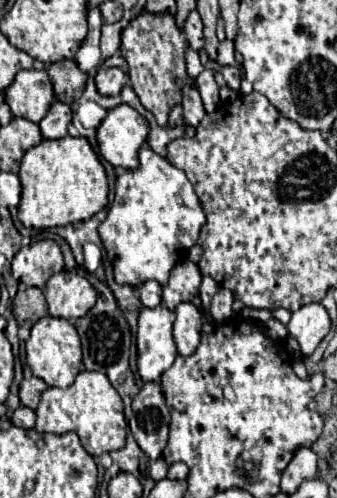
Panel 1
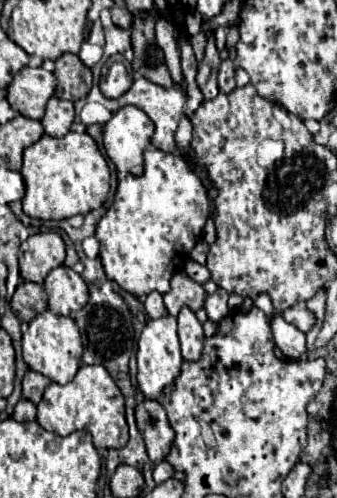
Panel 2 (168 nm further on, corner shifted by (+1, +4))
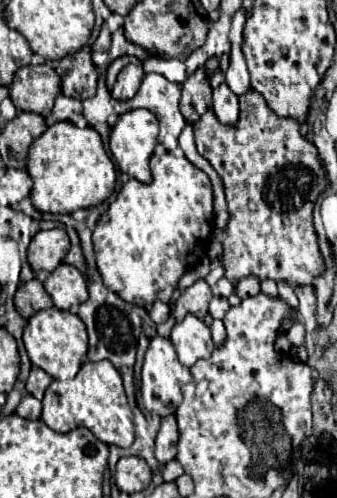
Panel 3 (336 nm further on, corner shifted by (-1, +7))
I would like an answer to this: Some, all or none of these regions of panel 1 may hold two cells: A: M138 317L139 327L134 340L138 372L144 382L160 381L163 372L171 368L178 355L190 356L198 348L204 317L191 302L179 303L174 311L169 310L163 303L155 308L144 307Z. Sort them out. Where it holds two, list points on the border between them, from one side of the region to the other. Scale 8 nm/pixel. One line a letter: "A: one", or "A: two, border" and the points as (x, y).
A: two, border (174, 311), (171, 332), (178, 354)

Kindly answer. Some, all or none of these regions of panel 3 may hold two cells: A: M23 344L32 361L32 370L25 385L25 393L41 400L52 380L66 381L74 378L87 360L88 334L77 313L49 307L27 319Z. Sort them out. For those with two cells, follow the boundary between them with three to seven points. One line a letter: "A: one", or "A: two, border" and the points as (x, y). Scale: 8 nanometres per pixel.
A: two, border (33, 366), (39, 366), (53, 379)

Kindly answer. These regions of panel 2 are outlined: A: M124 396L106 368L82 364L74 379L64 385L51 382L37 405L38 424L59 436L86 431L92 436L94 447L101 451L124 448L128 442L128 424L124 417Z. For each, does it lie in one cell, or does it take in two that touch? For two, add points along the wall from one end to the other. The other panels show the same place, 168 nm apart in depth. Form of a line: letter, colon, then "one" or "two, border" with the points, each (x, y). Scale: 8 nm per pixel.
A: one

